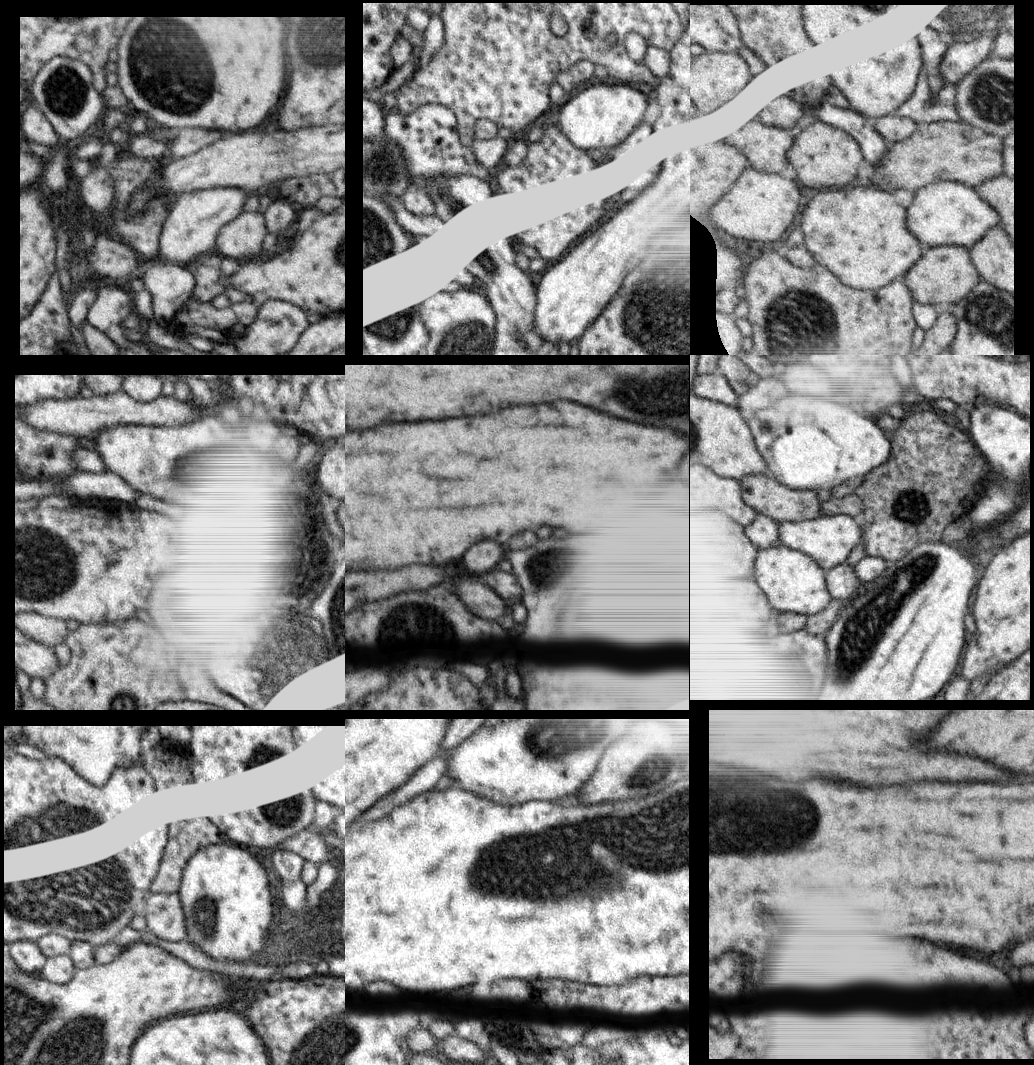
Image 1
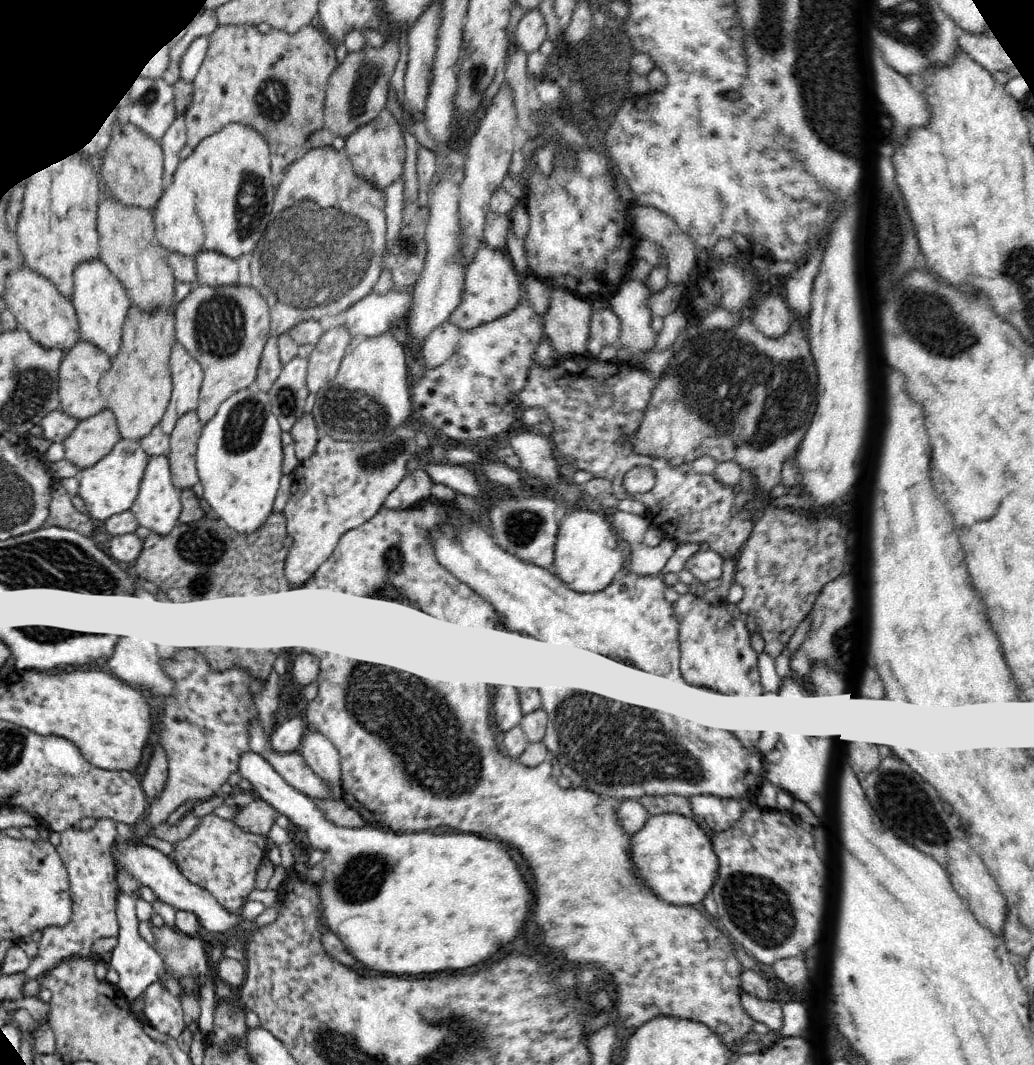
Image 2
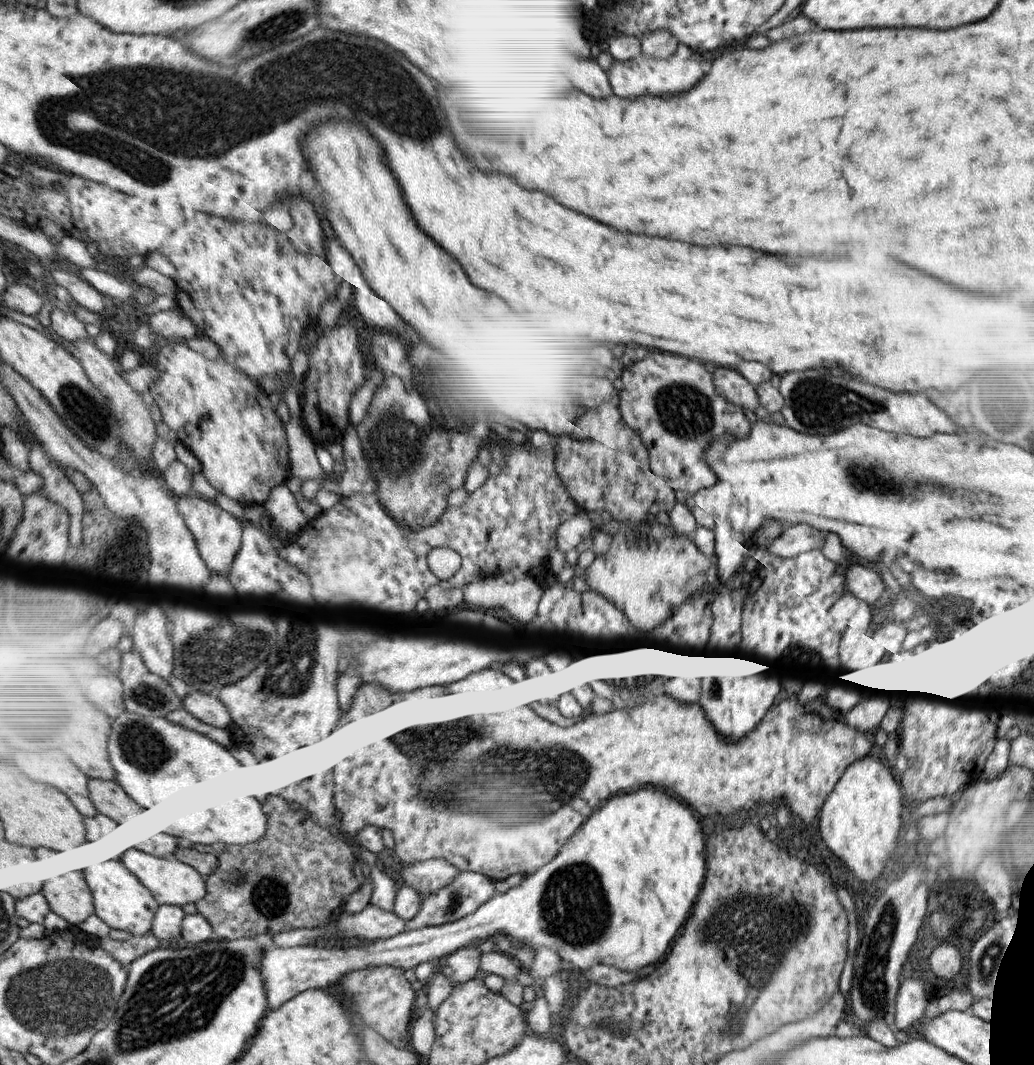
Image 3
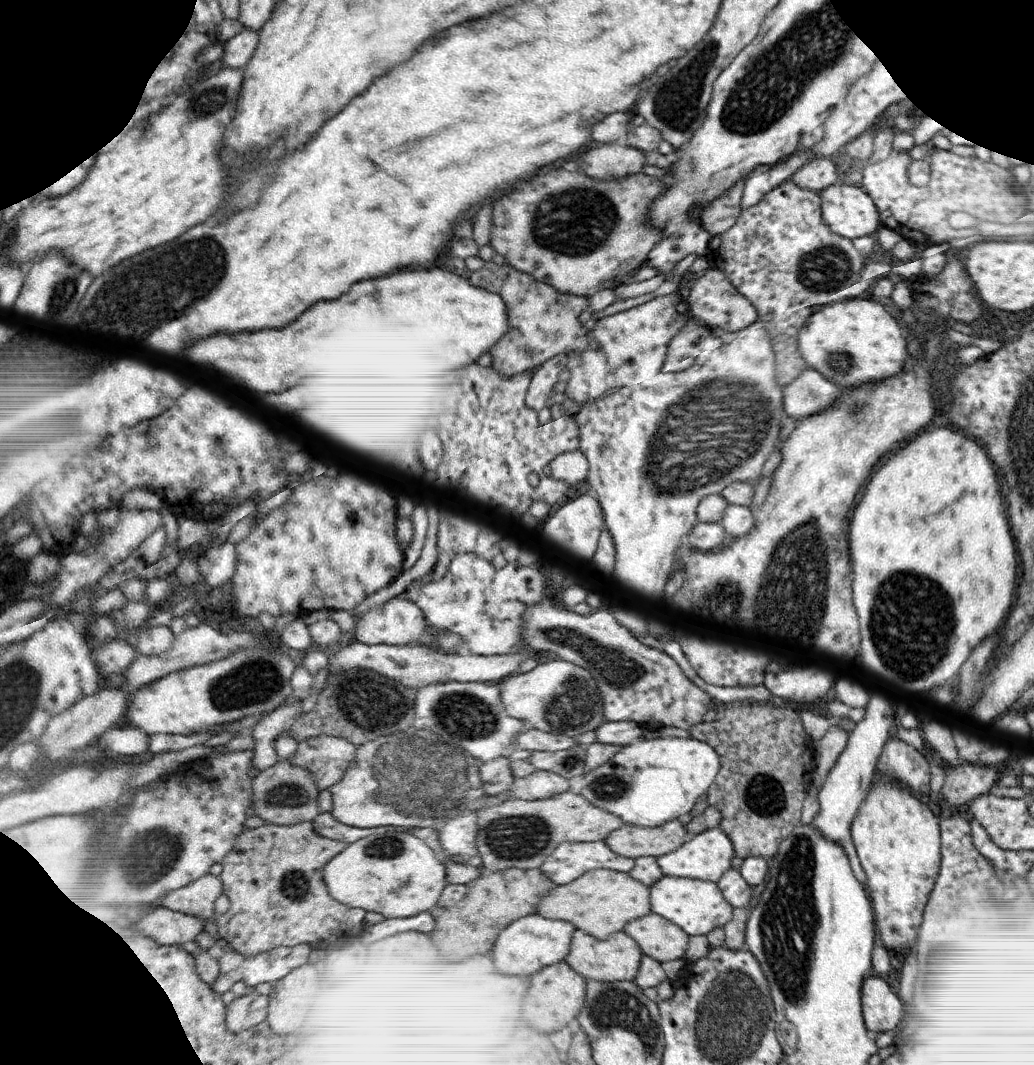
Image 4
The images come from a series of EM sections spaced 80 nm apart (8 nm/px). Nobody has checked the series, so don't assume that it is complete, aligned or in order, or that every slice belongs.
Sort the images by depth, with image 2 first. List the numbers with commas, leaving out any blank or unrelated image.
2, 3, 4, 1

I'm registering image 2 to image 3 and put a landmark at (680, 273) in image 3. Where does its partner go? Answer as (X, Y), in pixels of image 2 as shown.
(931, 565)

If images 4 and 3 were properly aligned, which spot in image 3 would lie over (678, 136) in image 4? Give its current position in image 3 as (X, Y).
(797, 425)

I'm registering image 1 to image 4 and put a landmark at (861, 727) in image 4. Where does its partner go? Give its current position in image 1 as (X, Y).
(27, 153)

